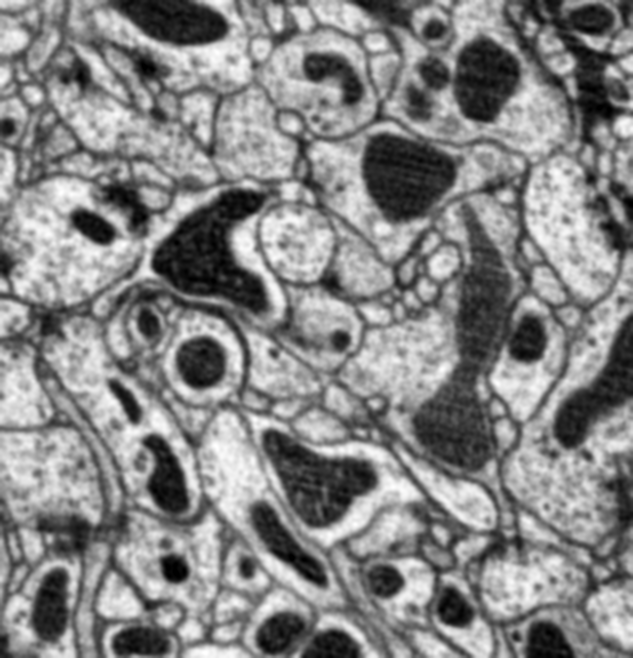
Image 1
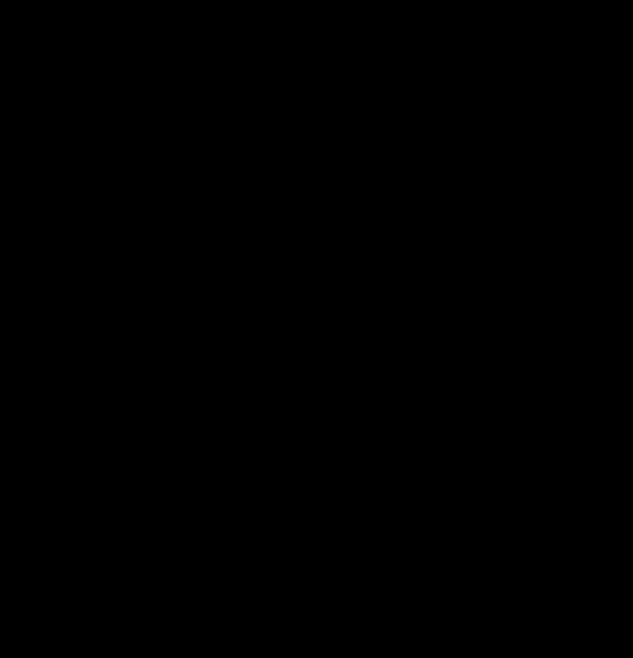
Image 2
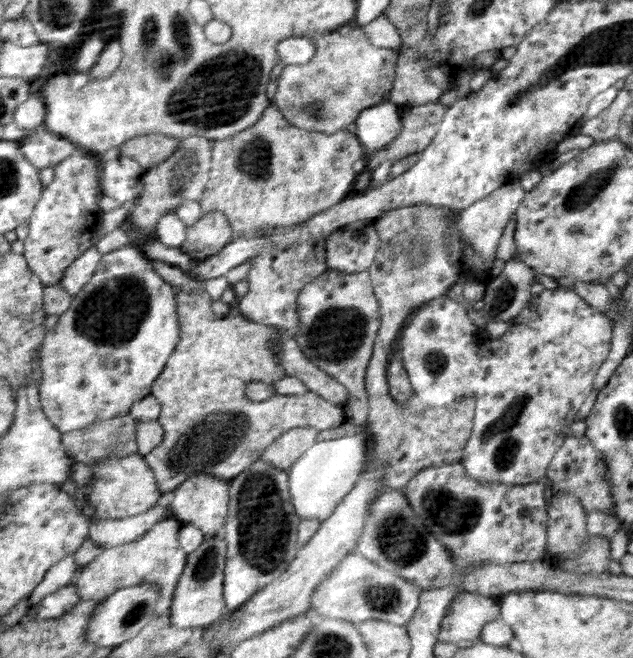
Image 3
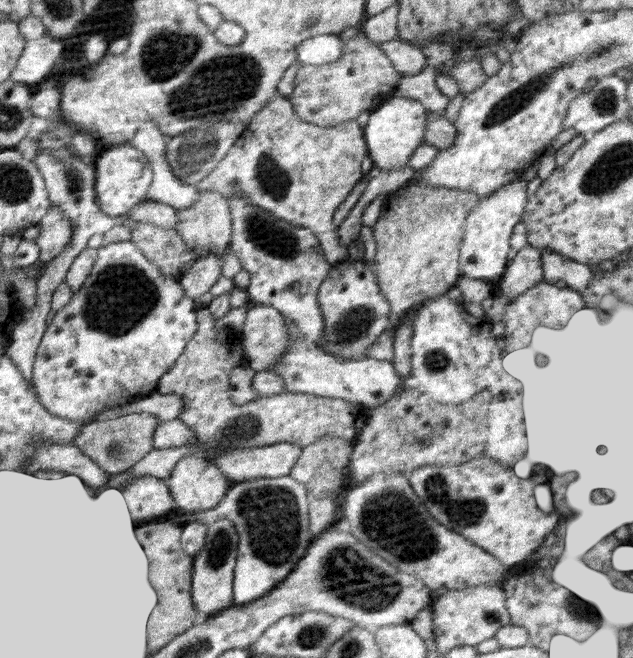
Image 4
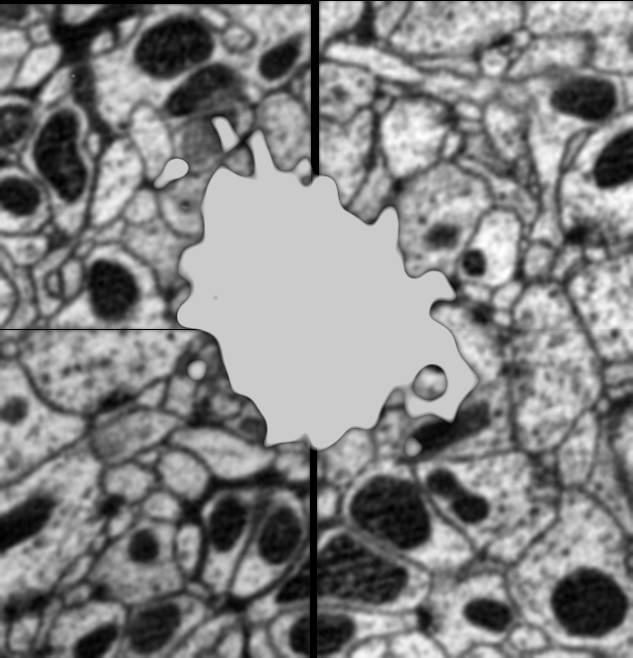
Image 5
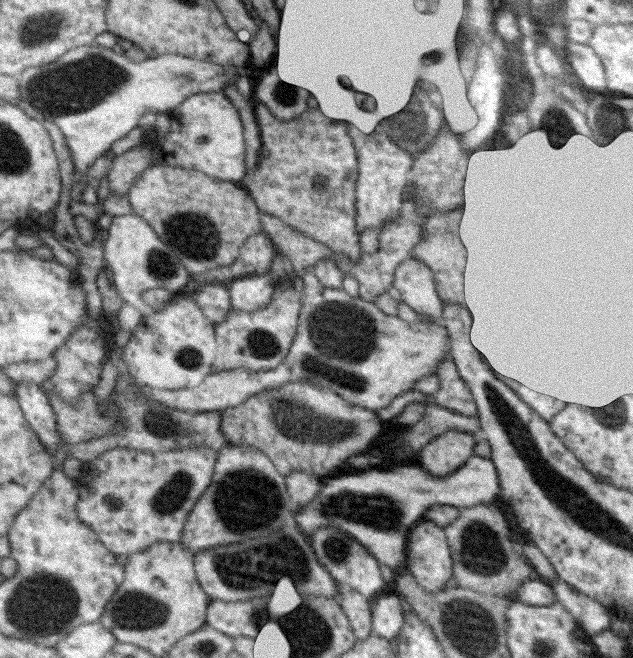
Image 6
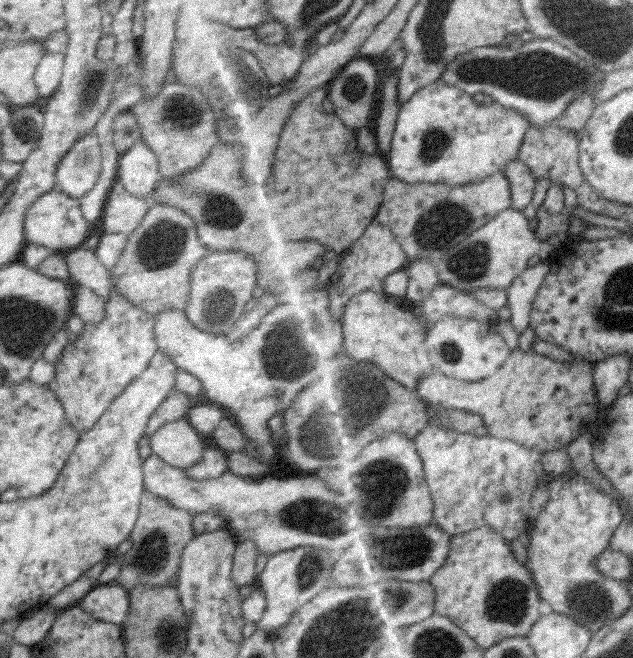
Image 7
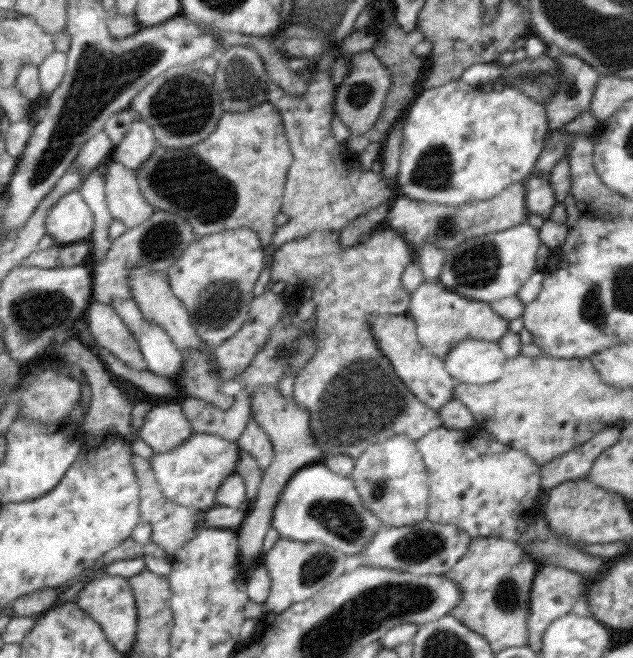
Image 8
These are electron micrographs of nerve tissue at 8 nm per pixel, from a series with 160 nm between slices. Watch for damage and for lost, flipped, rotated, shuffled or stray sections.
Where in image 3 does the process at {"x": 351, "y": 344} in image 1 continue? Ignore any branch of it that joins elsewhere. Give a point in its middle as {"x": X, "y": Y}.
{"x": 339, "y": 313}

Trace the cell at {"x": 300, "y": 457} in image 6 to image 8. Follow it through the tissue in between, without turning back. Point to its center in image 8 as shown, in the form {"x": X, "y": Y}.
{"x": 354, "y": 398}

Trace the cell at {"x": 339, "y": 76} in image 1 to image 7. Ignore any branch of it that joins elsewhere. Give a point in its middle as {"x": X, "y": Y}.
{"x": 352, "y": 91}

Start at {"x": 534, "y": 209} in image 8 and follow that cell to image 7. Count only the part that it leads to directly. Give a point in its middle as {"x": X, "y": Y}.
{"x": 520, "y": 175}

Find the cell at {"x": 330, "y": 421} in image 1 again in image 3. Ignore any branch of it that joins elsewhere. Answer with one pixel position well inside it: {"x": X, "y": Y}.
{"x": 286, "y": 450}

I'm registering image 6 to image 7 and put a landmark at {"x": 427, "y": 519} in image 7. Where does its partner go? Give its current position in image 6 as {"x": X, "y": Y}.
{"x": 203, "y": 525}

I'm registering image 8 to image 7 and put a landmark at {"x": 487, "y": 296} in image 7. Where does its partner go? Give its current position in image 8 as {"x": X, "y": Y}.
{"x": 489, "y": 302}

